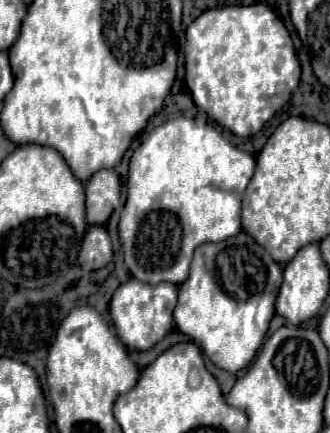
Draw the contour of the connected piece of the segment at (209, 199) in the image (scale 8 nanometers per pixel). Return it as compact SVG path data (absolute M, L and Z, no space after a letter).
M175 117L175 119L169 119L167 123L159 125L153 133L149 133L149 137L139 145L139 149L131 157L129 183L127 183L127 203L121 213L121 221L119 221L119 239L123 245L123 259L125 259L125 265L131 271L131 275L143 283L149 283L149 285L157 285L161 281L181 285L189 277L191 257L199 245L209 243L209 241L225 241L241 231L241 197L243 197L243 191L245 191L247 183L251 181L253 173L255 173L255 157L237 149L235 145L231 145L213 125L197 125L193 119Z

